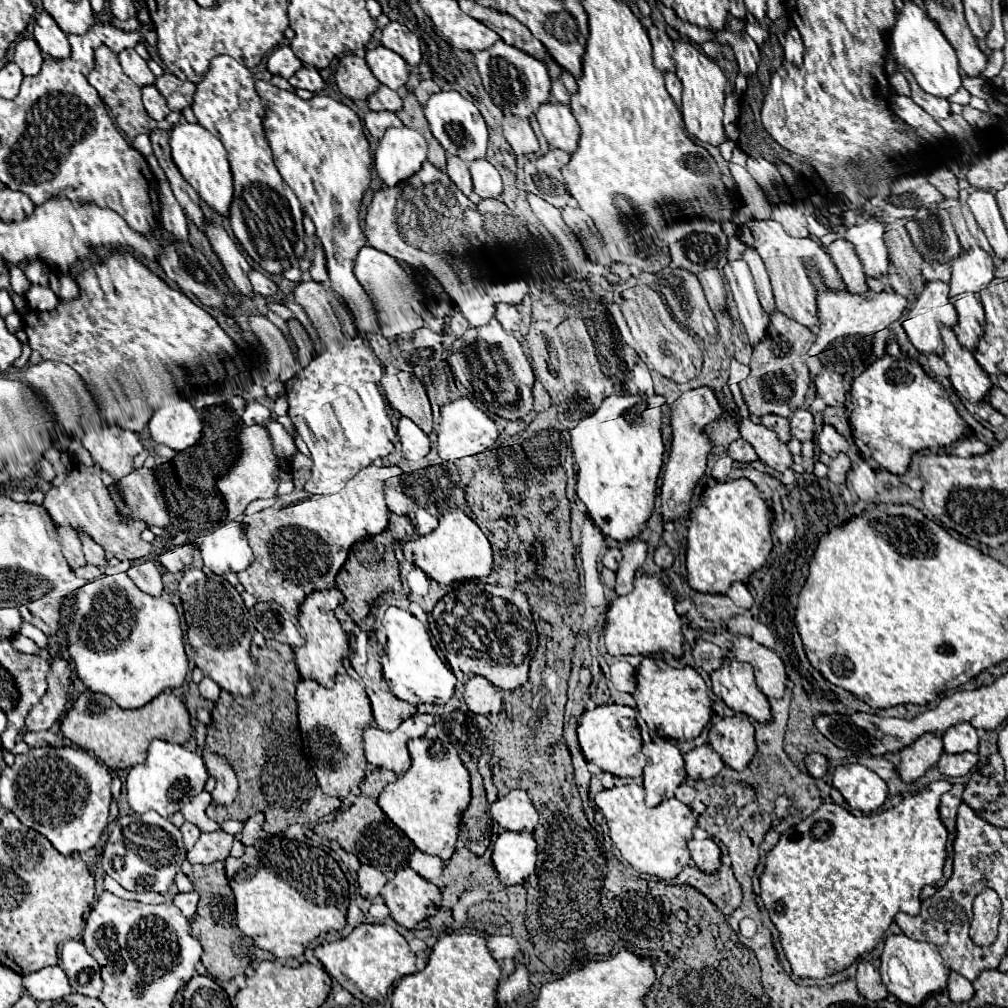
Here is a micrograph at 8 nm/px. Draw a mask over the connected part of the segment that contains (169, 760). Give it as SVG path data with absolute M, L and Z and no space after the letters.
M153 740L149 746L147 760L139 766L133 766L127 774L127 780L125 780L127 802L139 814L155 810L161 816L171 818L177 810L181 810L185 802L189 802L193 796L197 796L205 788L207 778L209 774L199 752L191 752L181 744Z

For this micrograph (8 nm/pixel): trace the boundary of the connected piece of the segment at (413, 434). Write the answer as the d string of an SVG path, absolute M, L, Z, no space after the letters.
M409 418L399 420L397 434L403 444L403 456L407 460L415 462L429 454L429 436L417 424L413 424Z

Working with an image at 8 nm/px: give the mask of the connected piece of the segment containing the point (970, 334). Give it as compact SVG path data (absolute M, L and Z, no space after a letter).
M961 294L955 298L955 308L959 314L959 322L953 326L959 344L967 346L967 350L973 350L979 342L979 338L983 336L983 328L985 328L985 310L981 304L979 294Z

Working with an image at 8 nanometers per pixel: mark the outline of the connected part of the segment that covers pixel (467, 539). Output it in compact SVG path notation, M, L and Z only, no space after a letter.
M461 510L443 514L439 526L433 532L411 538L403 546L403 554L409 562L413 562L417 568L421 568L429 578L433 578L441 586L449 586L451 582L469 580L469 578L485 578L489 576L493 566L493 552L489 540L479 530L479 526Z

